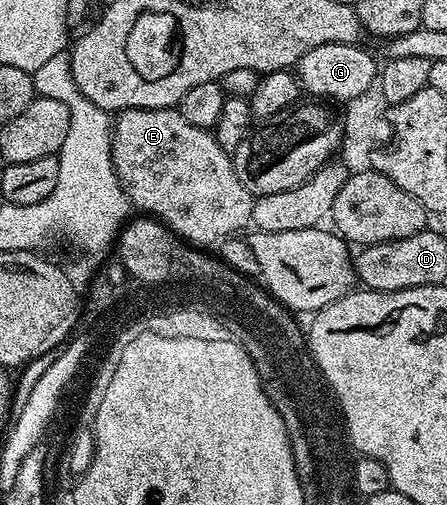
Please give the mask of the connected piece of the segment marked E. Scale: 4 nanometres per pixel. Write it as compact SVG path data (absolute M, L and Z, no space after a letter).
M164 107L163 109L131 109L130 111L122 111L113 119L113 168L121 182L121 188L124 189L126 197L134 208L137 207L138 212L144 213L146 216L152 217L160 221L168 227L173 234L181 236L186 243L196 245L198 248L205 249L208 243L214 245L220 244L222 241L236 236L241 230L247 228L253 222L253 204L255 196L247 189L247 185L243 185L243 181L239 181L239 177L233 168L233 160L230 152L225 151L217 140L216 134L212 130L193 125L191 121L187 121L187 117L183 117L180 110Z

